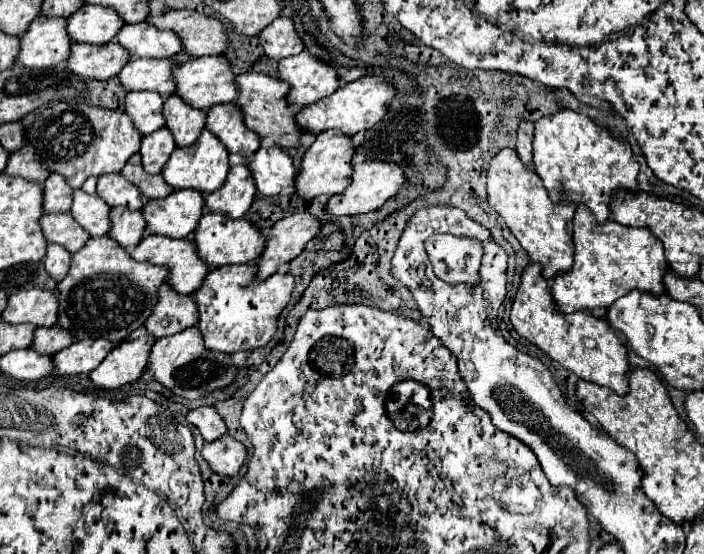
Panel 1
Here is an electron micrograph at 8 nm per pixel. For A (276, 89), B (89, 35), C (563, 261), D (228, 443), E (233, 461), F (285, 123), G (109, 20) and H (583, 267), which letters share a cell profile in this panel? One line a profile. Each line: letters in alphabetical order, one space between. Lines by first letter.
A F
B G
C
D E
H

